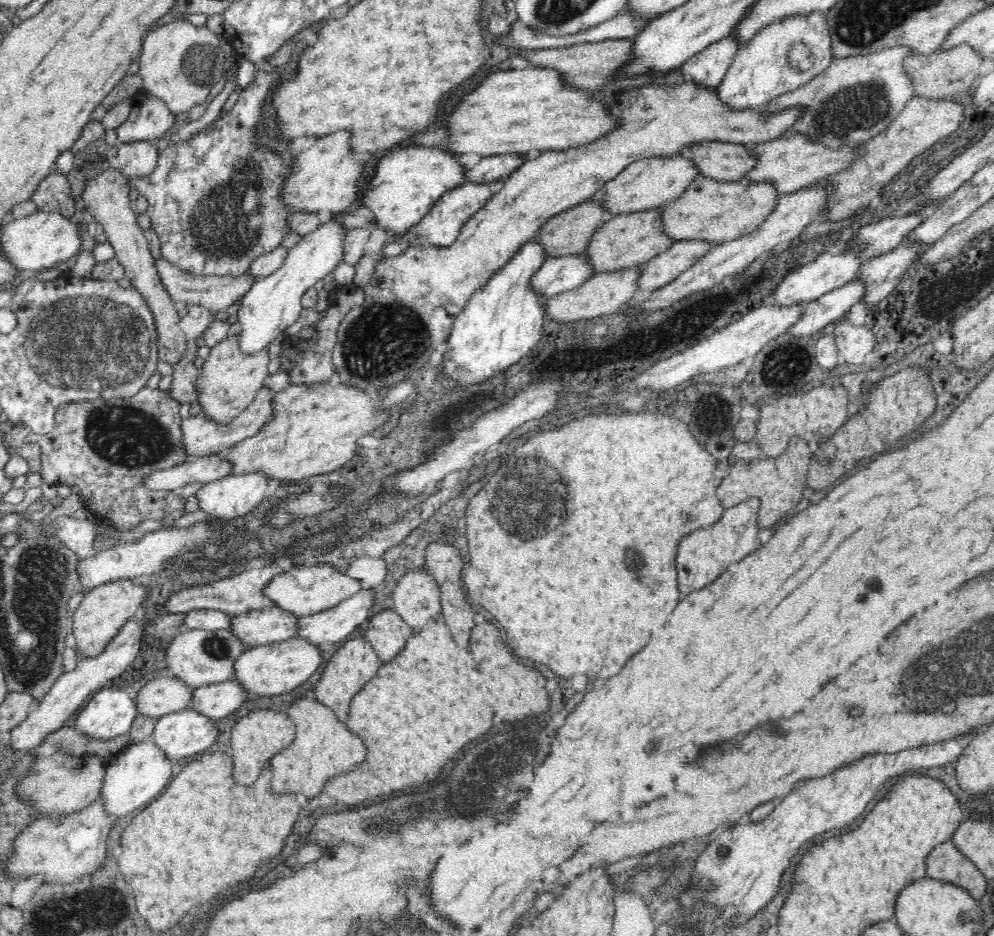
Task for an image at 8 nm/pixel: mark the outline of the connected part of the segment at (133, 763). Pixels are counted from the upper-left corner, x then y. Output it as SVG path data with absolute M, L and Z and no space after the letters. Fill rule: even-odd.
M150 740L144 743L128 744L117 754L114 754L108 760L105 768L104 779L101 781L101 791L98 801L104 810L114 819L133 814L141 810L148 803L151 803L168 786L169 781L173 779L172 767L174 762L168 760L166 755Z

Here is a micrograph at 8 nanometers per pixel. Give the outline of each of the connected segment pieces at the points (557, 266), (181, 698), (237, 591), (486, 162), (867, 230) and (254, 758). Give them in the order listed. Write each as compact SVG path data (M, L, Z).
M581 254L546 258L530 277L532 291L542 298L552 298L569 289L578 288L594 275L593 269Z
M160 675L149 680L137 693L132 693L133 702L136 703L137 715L149 716L159 719L171 712L178 712L188 708L191 701L192 688L181 683L171 676Z
M264 564L262 568L252 568L247 570L244 568L242 572L231 577L218 578L212 582L184 587L174 591L161 606L159 612L161 614L187 614L198 608L206 608L225 612L230 616L238 616L239 614L260 610L270 606L268 598L261 594L261 589L268 584L272 577L282 572L282 568L276 564Z
M497 155L482 157L474 166L462 167L463 175L468 183L493 182L503 176L512 174L522 163L528 161L529 156Z
M889 212L879 220L862 224L852 236L854 242L868 242L863 256L876 258L893 251L902 240L924 222L924 213L905 213L903 216L889 216Z
M253 710L237 721L232 728L229 752L233 757L233 777L238 784L251 785L258 780L272 755L286 748L295 737L296 727L287 713L279 710Z

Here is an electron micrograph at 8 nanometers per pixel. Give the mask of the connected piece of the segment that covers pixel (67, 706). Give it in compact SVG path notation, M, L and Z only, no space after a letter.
M135 617L129 620L118 630L117 636L113 638L105 649L95 657L85 657L84 660L76 662L74 670L62 672L56 679L54 686L44 695L44 698L35 705L31 713L10 731L10 748L16 750L18 757L26 750L33 749L43 742L43 738L51 732L64 726L64 722L90 698L94 692L108 687L114 678L118 678L126 668L135 662L135 658L140 653L140 644L147 622L136 622Z

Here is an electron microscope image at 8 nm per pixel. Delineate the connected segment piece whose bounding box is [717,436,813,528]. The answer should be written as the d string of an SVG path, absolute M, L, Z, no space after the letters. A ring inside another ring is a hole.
M793 436L785 451L777 457L762 457L752 462L729 463L729 474L721 480L718 486L717 497L725 509L737 505L740 501L755 497L760 500L759 521L760 528L770 528L788 510L794 508L803 497L803 490L808 485L810 460L813 453L808 447L808 442L803 437Z

